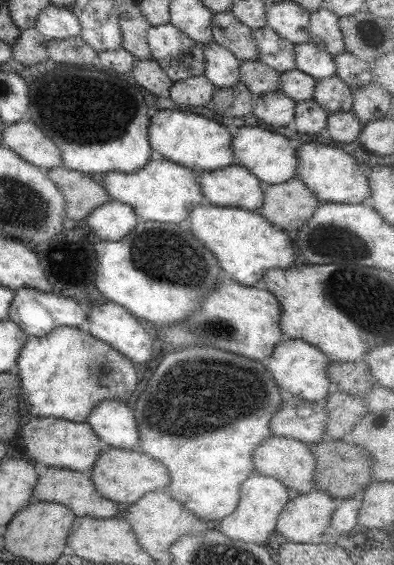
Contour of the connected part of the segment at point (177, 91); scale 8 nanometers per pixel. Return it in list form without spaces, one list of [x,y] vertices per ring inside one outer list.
[[[203,75],[174,81],[169,89],[169,97],[178,105],[208,106],[216,87]]]

